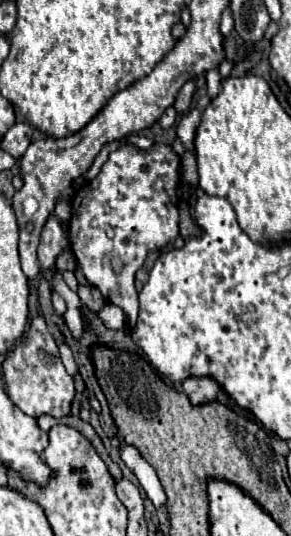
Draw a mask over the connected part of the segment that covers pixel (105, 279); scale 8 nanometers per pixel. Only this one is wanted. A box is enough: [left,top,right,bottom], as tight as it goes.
[69,142,181,332]

